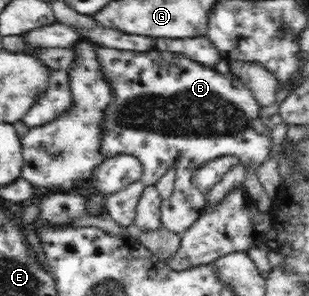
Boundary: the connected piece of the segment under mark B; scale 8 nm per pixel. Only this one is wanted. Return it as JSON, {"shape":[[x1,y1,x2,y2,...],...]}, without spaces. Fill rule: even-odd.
{"shape":[[102,47,102,54,97,54,97,58,102,58,102,66,106,66,106,74,110,74,110,87,114,86,114,102,108,105,106,109,106,142,102,142,102,150,106,150,106,159,118,156,118,155,130,155,137,158,142,165,142,176,133,182,128,187,122,188,122,190,105,196,105,210,107,214,112,217,112,220,117,223,121,228,128,228,135,222,135,210,137,209,137,202,141,197,142,191,146,186,155,185,159,178,162,178,170,169,174,169,176,173,174,180,174,192,172,196,162,202,161,207,161,228,164,228,172,233,181,233,186,231,188,227,194,224,195,220,204,212,203,207,206,206,207,201,204,200,205,195,202,191,199,191,192,185,192,174,200,168,205,162,220,158,221,156,232,156,239,160,241,165,248,170,254,165,260,166,264,162,270,159,270,153,272,150,272,138,270,137,272,131,272,125,268,122,268,119,264,119,260,114,260,103,256,100,256,97,252,95,252,91,245,86,245,84,239,79,238,76,232,74,230,71,227,73,219,73,215,68,204,66,199,62,194,62,189,58,186,58,182,54,176,54,170,51,160,51,156,48,146,52,134,52,127,50,116,50,111,48]]}

